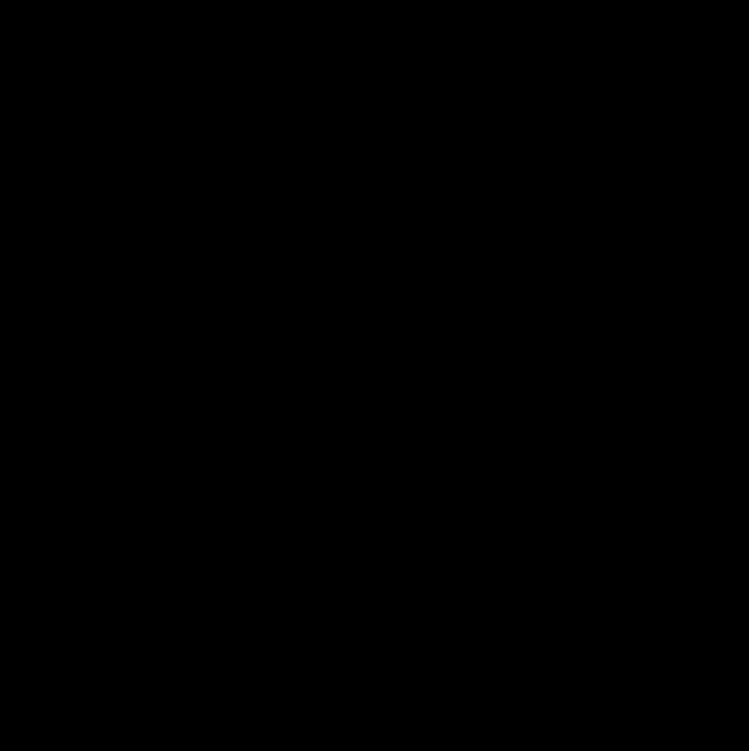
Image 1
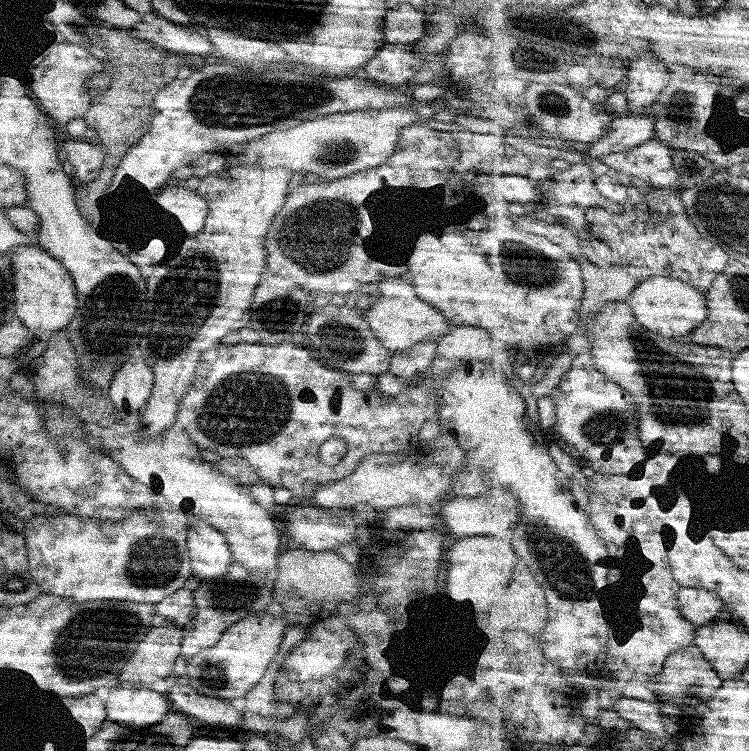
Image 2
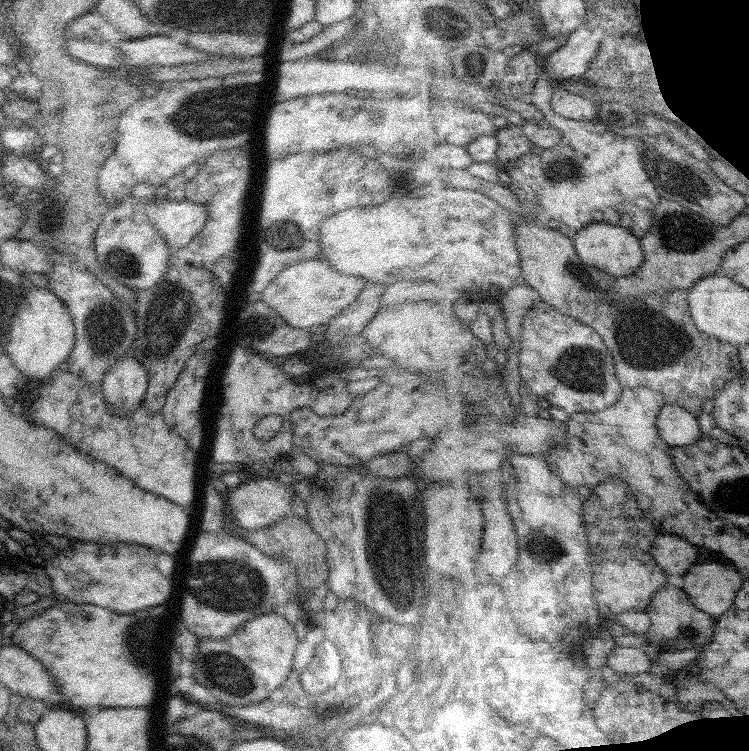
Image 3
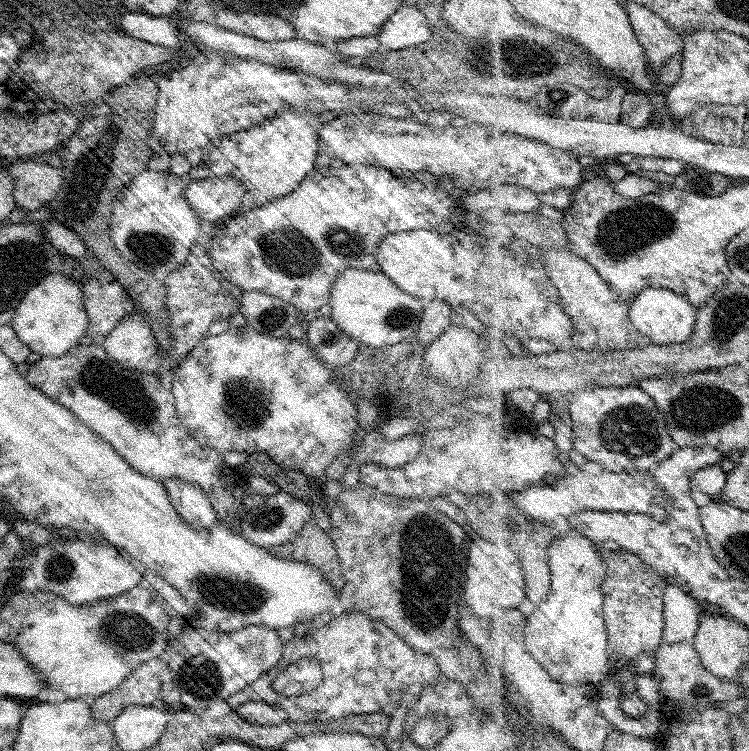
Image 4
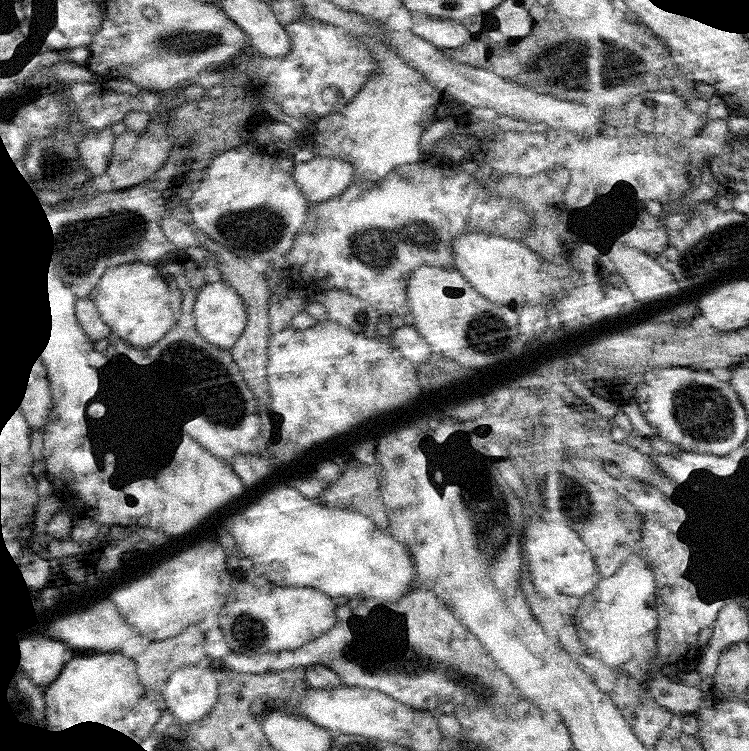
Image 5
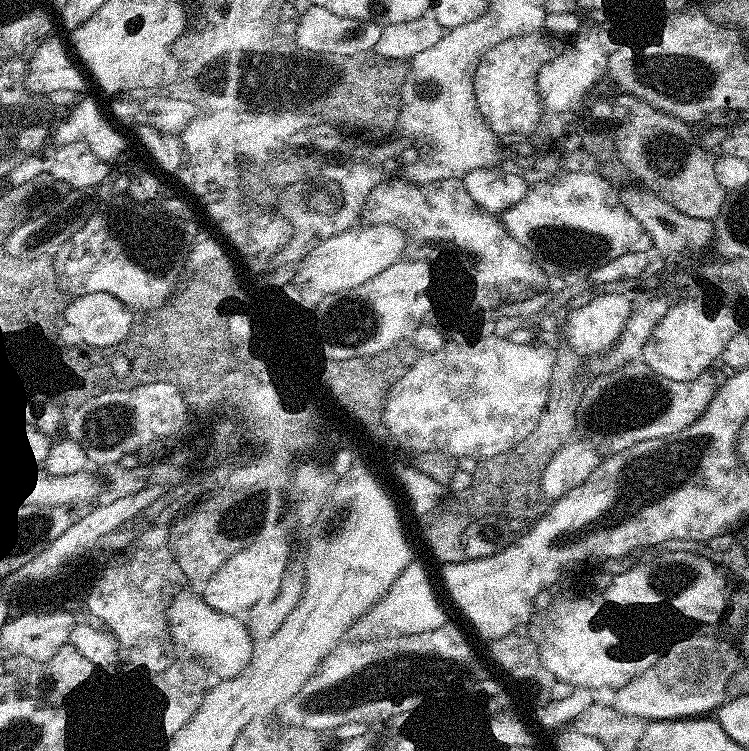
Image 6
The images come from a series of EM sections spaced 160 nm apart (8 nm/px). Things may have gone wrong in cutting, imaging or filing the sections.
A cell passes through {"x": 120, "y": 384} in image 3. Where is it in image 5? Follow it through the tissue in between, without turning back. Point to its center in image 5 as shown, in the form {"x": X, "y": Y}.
{"x": 219, "y": 312}

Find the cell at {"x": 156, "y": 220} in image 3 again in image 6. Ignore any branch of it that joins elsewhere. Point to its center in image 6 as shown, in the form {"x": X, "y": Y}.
{"x": 496, "y": 190}

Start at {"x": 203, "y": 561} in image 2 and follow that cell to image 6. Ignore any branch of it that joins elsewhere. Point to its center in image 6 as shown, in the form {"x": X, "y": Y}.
{"x": 570, "y": 467}

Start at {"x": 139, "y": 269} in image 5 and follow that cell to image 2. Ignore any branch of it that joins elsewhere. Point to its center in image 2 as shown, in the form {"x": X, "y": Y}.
{"x": 44, "y": 297}

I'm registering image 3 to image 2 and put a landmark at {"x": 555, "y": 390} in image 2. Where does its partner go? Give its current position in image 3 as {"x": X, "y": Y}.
{"x": 513, "y": 331}

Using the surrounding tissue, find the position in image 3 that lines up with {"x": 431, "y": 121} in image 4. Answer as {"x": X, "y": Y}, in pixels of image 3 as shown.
{"x": 365, "y": 95}

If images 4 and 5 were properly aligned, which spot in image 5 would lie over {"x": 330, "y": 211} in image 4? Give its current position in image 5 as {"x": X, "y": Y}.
{"x": 422, "y": 209}

